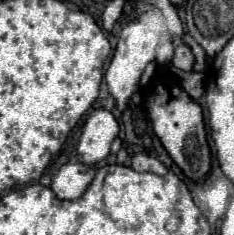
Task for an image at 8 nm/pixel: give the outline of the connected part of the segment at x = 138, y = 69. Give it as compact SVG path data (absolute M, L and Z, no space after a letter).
M134 21L128 27L122 29L120 39L118 39L118 45L116 45L116 51L114 51L114 57L112 57L112 61L110 61L108 69L106 69L106 75L104 75L104 81L108 85L108 91L114 97L116 107L120 111L126 111L132 95L138 91L140 75L144 73L144 67L154 59L156 45L158 45L158 35L152 33L152 31L148 31L142 21Z

